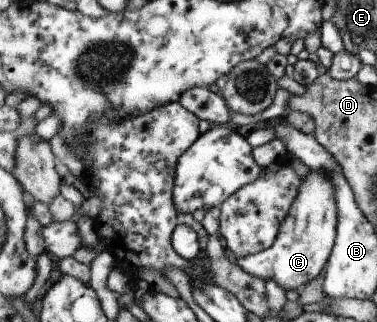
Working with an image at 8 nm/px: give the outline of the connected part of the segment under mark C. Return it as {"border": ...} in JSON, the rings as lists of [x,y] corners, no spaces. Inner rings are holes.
{"border":[[[312,171],[305,178],[300,194],[281,226],[273,247],[236,262],[247,273],[255,274],[265,281],[271,279],[289,296],[294,296],[328,267],[328,261],[336,244],[337,224],[335,184],[330,180],[328,173]]]}

